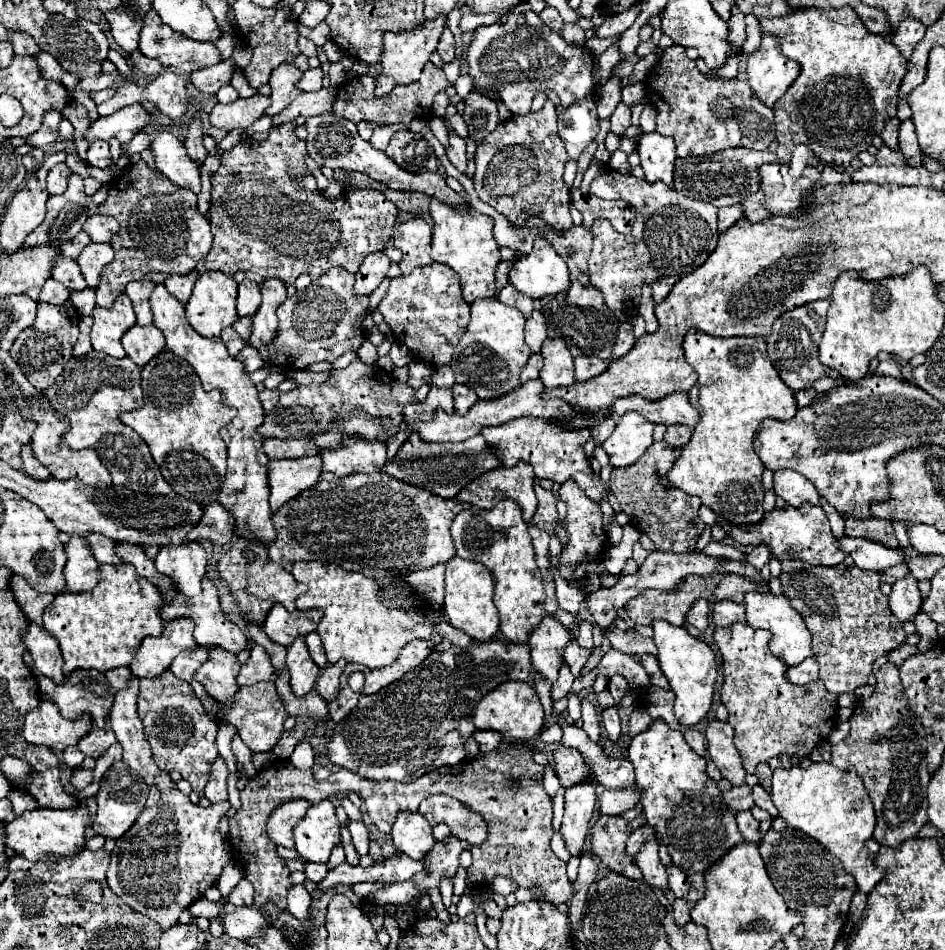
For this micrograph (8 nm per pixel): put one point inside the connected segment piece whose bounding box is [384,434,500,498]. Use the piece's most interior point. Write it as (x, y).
(444, 470)

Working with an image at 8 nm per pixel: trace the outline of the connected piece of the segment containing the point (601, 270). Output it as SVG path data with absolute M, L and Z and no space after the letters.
M606 170L606 174L596 176L588 192L602 200L624 200L636 212L630 234L616 232L604 218L596 218L592 224L594 244L588 258L590 284L604 294L604 302L612 312L638 310L642 284L650 284L654 302L662 302L672 286L702 266L716 248L720 236L716 230L718 210L710 202L692 200L664 182L650 184L616 170Z

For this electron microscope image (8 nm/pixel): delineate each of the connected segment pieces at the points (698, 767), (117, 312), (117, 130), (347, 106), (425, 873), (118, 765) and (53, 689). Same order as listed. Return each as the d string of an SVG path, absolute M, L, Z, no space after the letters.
M660 718L654 720L644 732L640 732L638 736L632 738L632 744L628 748L628 760L634 764L636 768L636 784L640 784L642 788L642 806L644 806L644 814L650 826L656 828L658 832L658 842L666 844L672 862L676 866L680 866L688 876L690 876L690 892L686 898L680 898L672 904L674 910L674 920L678 926L684 926L686 922L690 922L690 910L694 908L694 904L704 896L704 870L708 866L712 866L712 862L718 862L726 850L730 850L732 846L736 846L736 842L742 842L742 834L736 826L734 820L734 812L722 804L720 798L720 790L716 786L716 782L706 774L706 760L702 756L698 756L684 740L684 736L678 730L672 730L666 722L662 722Z
M120 294L112 304L112 308L96 306L92 318L94 318L94 326L90 330L90 338L94 350L110 354L114 358L124 358L126 352L120 344L120 338L130 326L136 324L130 298L126 294Z
M132 104L114 112L112 116L96 118L90 124L90 128L84 132L84 142L86 144L92 144L96 140L110 142L112 138L116 138L118 142L124 144L130 142L138 130L146 128L148 122L150 114L142 108L142 104Z
M428 62L422 70L422 78L414 84L408 86L398 86L396 90L392 90L390 94L378 98L374 96L375 78L372 76L356 76L352 80L348 80L346 84L342 84L338 88L336 94L336 102L334 102L334 114L352 120L354 124L366 120L366 122L374 122L374 124L396 124L396 122L404 122L410 124L414 118L422 118L426 114L430 114L432 110L432 100L438 92L450 88L452 84L448 82L446 74L442 68L434 66L432 62Z
M450 836L446 842L436 842L434 848L428 854L424 854L420 860L424 864L424 870L410 878L410 882L414 882L420 892L426 892L430 896L432 910L436 912L436 918L446 924L450 922L450 912L440 902L438 884L442 878L456 874L456 868L460 864L458 862L460 852L462 852L462 844L454 836Z
M124 760L114 762L102 776L100 780L100 790L96 794L98 800L98 812L92 822L92 830L100 836L110 836L110 838L120 838L138 818L138 814L144 810L148 796L148 784L132 770Z
M74 670L74 672L70 672L70 676L64 678L62 684L56 684L52 678L40 676L38 686L40 686L40 692L48 694L54 700L54 704L60 708L60 714L64 718L74 720L74 718L78 718L78 714L90 714L100 728L104 726L106 714L110 714L112 698L116 694L116 690L108 684L104 674L98 670Z

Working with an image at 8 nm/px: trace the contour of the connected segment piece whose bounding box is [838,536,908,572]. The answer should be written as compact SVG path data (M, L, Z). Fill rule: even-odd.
M842 536L838 540L838 546L842 550L846 550L852 560L856 562L856 566L866 568L866 570L876 570L882 572L888 566L898 566L908 562L904 548L890 548L882 542L874 542L868 538L850 538L850 536Z

